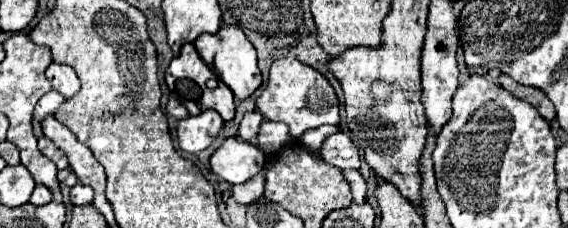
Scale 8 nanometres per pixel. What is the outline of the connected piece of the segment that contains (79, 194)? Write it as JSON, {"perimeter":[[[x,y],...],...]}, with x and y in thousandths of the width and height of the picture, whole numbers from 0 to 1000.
{"perimeter":[[[132,807],[125,825],[125,886],[136,904],[136,895],[160,895],[164,877],[164,833],[157,816],[146,816],[146,807]]]}

